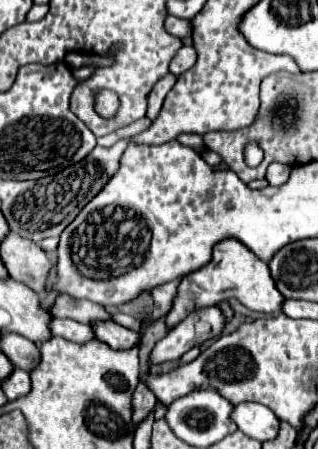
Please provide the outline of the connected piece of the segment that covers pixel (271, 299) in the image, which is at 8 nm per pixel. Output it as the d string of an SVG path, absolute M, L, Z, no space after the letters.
M223 239L213 247L213 257L207 265L201 269L189 273L183 277L179 285L179 293L173 301L171 313L165 317L167 331L171 331L179 321L183 321L191 311L201 307L211 307L221 303L221 299L235 297L239 299L247 309L259 311L259 313L279 313L283 295L279 295L267 263L263 263L249 247L239 243L237 239Z

